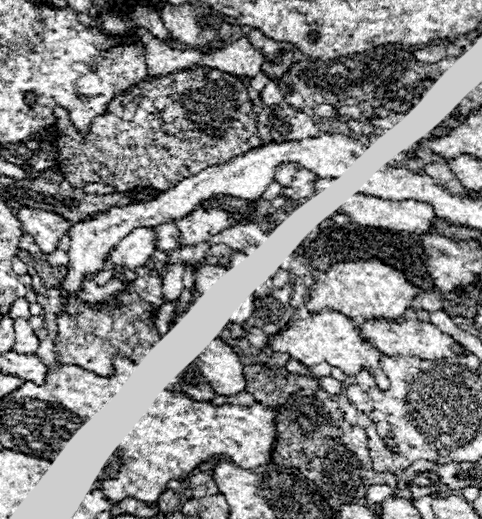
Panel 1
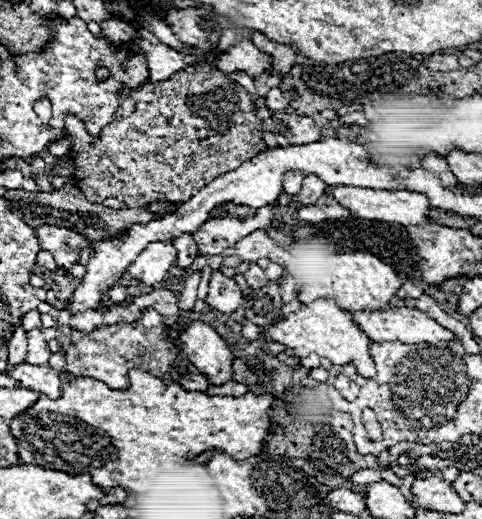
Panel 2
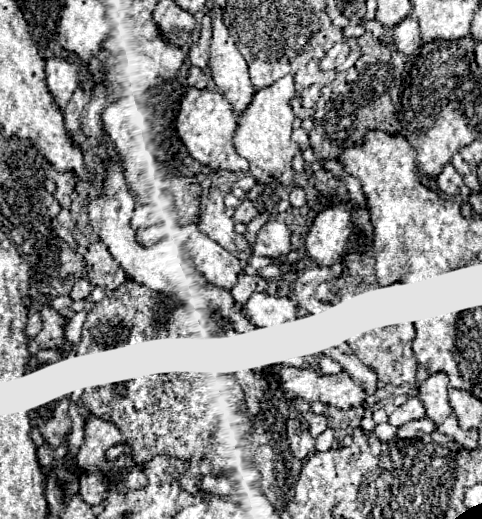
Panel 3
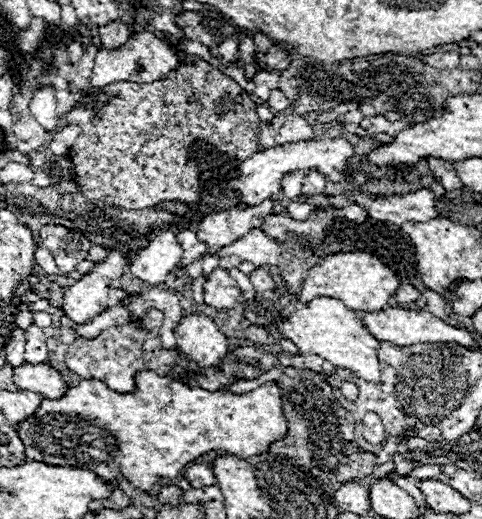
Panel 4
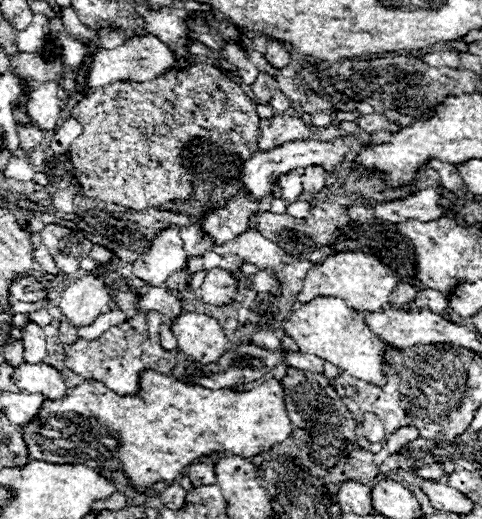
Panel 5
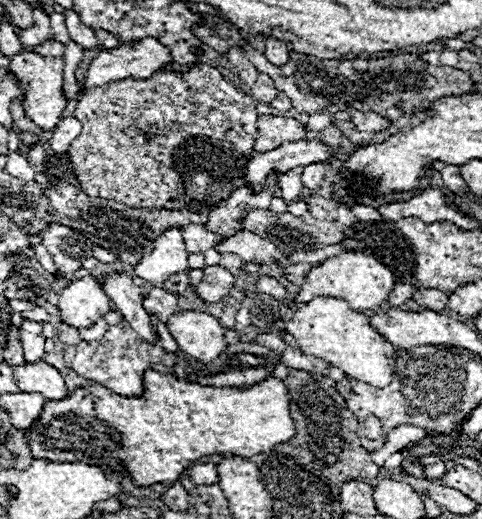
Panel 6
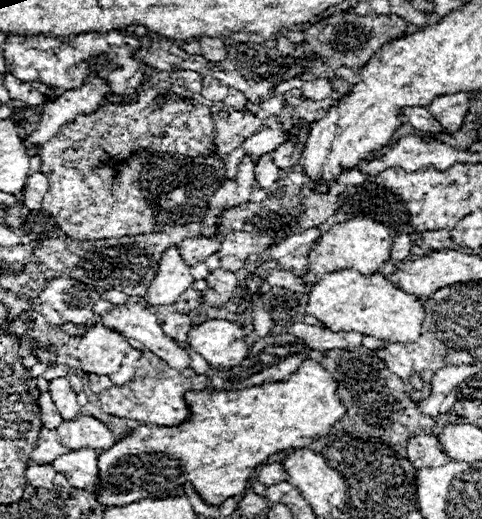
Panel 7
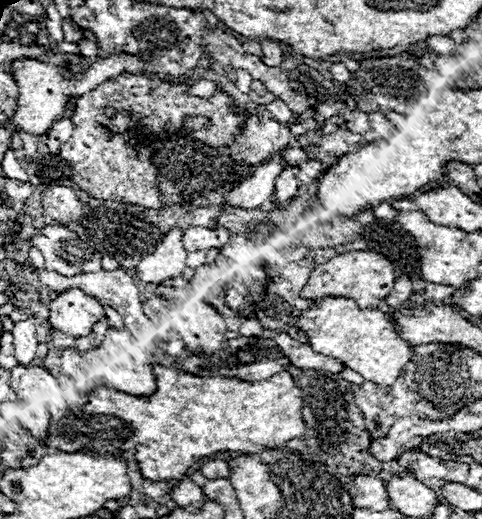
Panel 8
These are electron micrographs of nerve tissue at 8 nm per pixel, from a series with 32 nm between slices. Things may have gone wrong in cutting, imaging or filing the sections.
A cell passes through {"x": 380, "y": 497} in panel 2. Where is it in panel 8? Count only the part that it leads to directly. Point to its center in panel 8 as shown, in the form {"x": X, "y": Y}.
{"x": 414, "y": 500}

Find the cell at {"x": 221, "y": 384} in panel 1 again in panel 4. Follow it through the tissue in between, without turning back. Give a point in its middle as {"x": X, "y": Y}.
{"x": 199, "y": 336}

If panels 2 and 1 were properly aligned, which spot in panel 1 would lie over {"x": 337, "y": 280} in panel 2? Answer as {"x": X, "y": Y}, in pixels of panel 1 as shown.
{"x": 346, "y": 288}

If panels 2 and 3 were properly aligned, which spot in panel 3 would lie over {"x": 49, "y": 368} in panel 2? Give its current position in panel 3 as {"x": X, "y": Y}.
{"x": 421, "y": 393}

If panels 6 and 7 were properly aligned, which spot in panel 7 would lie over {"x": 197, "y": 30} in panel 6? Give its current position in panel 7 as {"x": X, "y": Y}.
{"x": 131, "y": 53}

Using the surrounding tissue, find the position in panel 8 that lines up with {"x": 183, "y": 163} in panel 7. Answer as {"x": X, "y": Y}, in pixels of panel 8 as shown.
{"x": 209, "y": 154}

